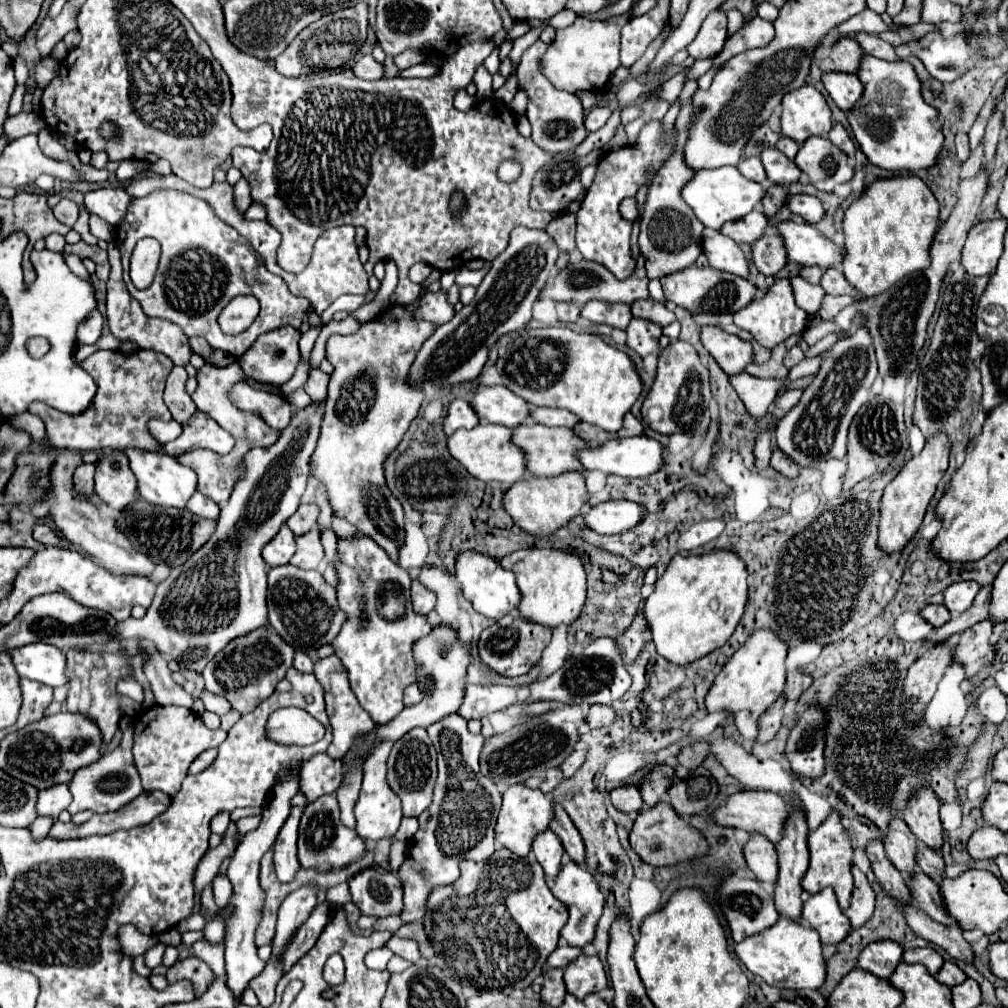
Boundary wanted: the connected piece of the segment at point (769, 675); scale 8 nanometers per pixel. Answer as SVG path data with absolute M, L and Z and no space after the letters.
M758 629L754 631L748 641L730 657L724 669L716 675L708 695L706 707L708 711L730 711L738 713L748 709L754 719L758 719L784 691L786 685L786 651L788 645L780 639L772 629Z

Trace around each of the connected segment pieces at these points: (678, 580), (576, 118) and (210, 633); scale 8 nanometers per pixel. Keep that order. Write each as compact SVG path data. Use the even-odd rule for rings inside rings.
M714 549L702 555L674 555L666 567L666 573L658 577L656 591L646 599L644 615L652 629L652 639L662 657L676 665L692 663L710 651L722 647L730 635L734 633L748 599L748 571L744 561L736 551L730 549Z
M536 41L532 47L528 47L516 69L516 76L519 88L526 89L530 97L526 117L532 123L532 137L536 145L540 145L542 149L548 149L550 153L564 153L580 145L586 139L588 131L584 127L584 109L582 109L580 99L574 93L554 89L554 85L536 67L536 61L542 57L542 53L546 53L546 49L548 45L542 41Z
M312 403L306 409L292 413L288 427L280 431L278 441L272 447L252 449L242 459L242 477L236 483L230 499L222 507L218 527L212 539L198 549L184 565L174 567L166 581L162 581L156 589L156 597L148 607L142 619L126 619L116 625L112 637L118 641L124 639L144 639L152 647L162 653L172 655L184 669L200 671L212 661L212 657L224 649L230 641L238 639L240 635L252 633L258 627L268 625L268 609L266 609L266 563L262 561L262 547L278 533L282 523L296 513L300 499L306 489L306 481L310 475L310 455L316 449L316 441L320 435L324 415L324 403Z

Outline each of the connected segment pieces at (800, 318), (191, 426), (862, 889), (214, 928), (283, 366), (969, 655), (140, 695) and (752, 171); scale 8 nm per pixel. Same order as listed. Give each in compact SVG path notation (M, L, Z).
M778 279L770 289L768 293L760 299L760 301L752 301L748 307L740 309L736 315L734 315L734 323L752 333L752 337L764 345L764 347L776 347L778 343L786 341L790 335L798 335L806 329L808 325L808 313L804 309L800 309L796 303L794 303L794 293L792 293L792 287L790 287L790 281L788 279Z
M196 411L192 419L182 423L182 435L166 443L162 449L172 457L180 457L190 449L210 449L220 455L226 455L232 447L232 435L224 431L220 425L216 425L212 417L208 417L202 411Z
M852 865L852 877L854 877L854 891L850 907L844 911L844 915L850 919L852 929L858 929L860 925L864 925L864 921L868 921L868 917L872 917L876 893L868 883L866 875L856 865Z
M226 907L222 910L222 915L220 917L207 923L204 928L204 937L212 944L218 944L222 942L224 938L224 929L226 926L226 915L232 913L231 907Z
M280 327L260 335L252 347L238 357L242 371L262 383L284 385L296 371L300 361L298 341L302 329Z
M982 621L972 629L958 635L958 643L952 651L952 663L958 663L966 671L966 679L972 679L982 667L994 661L994 647L990 645L992 623Z
M136 679L120 681L120 693L132 697L134 701L138 701L142 705L142 709L146 709L146 705L144 705L144 687Z
M750 157L750 159L740 161L738 163L738 169L740 169L740 173L744 173L744 177L748 177L752 181L758 181L758 183L764 183L766 181L766 171L762 167L760 157Z

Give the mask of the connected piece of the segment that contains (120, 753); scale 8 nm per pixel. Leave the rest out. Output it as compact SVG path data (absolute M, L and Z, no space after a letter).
M124 717L119 727L122 731L122 743L112 751L106 753L100 761L96 761L96 765L88 765L84 769L78 769L74 779L70 781L70 793L72 793L72 803L68 807L68 811L80 813L84 809L92 811L92 813L110 813L110 811L118 811L124 805L128 805L132 799L136 799L142 793L142 785L140 785L140 775L136 771L134 765L134 757L132 757L133 734L134 728L132 719Z

